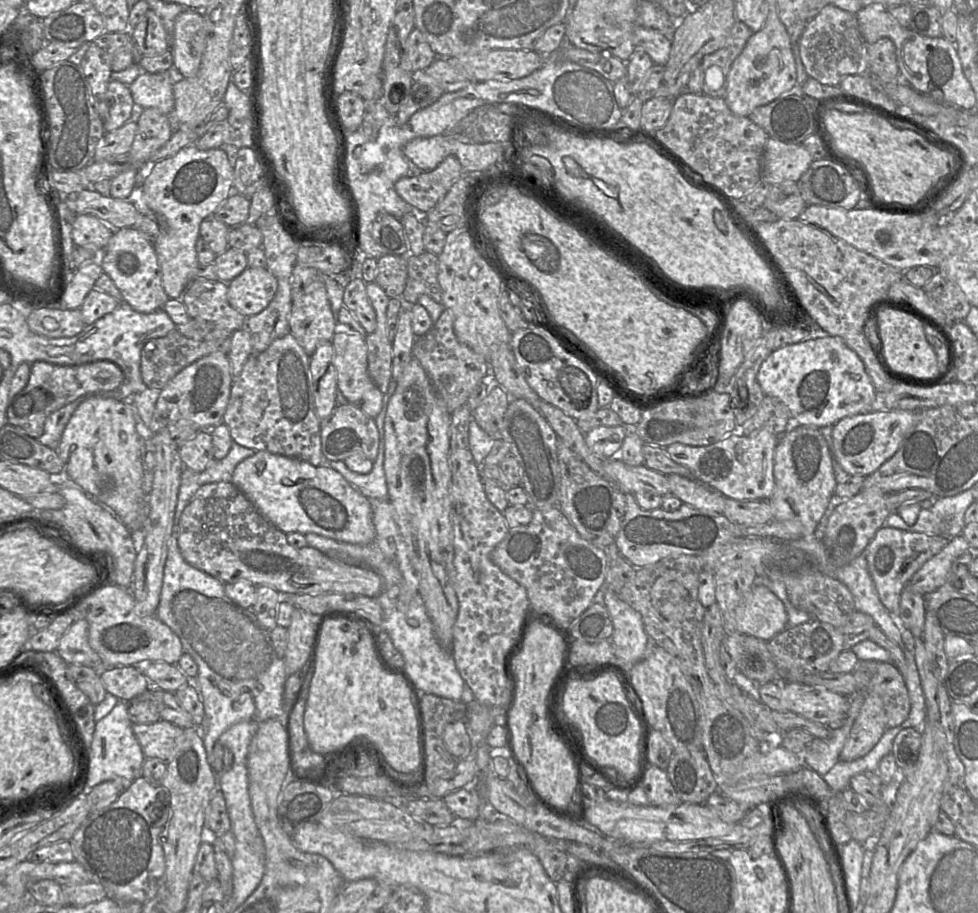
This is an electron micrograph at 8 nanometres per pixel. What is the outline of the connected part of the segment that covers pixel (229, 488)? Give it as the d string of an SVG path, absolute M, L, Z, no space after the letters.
M231 482L202 485L182 511L178 525L177 543L185 561L223 583L246 580L257 587L269 586L278 593L309 595L342 593L371 598L376 598L383 588L383 578L367 566L355 566L334 560L314 547L296 548L290 545L287 534L262 516Z

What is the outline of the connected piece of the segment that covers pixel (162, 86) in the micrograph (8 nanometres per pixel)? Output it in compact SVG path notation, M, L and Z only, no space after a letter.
M144 72L129 85L133 101L143 109L154 108L165 115L174 109L173 80L169 74Z

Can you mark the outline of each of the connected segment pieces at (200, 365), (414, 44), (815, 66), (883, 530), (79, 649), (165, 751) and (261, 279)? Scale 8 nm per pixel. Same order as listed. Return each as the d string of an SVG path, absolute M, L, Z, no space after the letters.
M214 352L181 370L160 391L150 423L151 434L179 421L187 421L201 430L222 424L230 397L233 377L226 354Z
M417 28L409 34L404 51L402 63L404 69L410 73L420 72L427 68L437 58L425 36Z
M827 4L808 22L798 44L807 75L830 86L838 86L846 76L868 72L867 46L860 33L856 14L831 4Z
M883 526L876 532L865 549L865 556L878 596L891 614L897 615L901 592L913 574L938 554L948 540L949 538L943 535L930 536L888 526Z
M85 619L76 620L60 640L56 652L69 664L87 666L97 671L101 668L101 661L88 641L88 622Z
M164 720L150 724L133 724L133 733L146 758L166 761L171 758L184 729Z
M248 267L228 283L227 299L234 309L249 317L269 305L277 287L277 279L269 269Z

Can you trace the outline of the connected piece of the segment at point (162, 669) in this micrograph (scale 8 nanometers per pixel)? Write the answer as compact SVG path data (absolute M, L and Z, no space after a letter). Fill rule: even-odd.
M153 662L146 665L132 665L137 666L141 672L148 678L152 687L160 689L166 692L175 693L178 689L184 687L190 682L181 670L174 664L168 664L165 662Z

